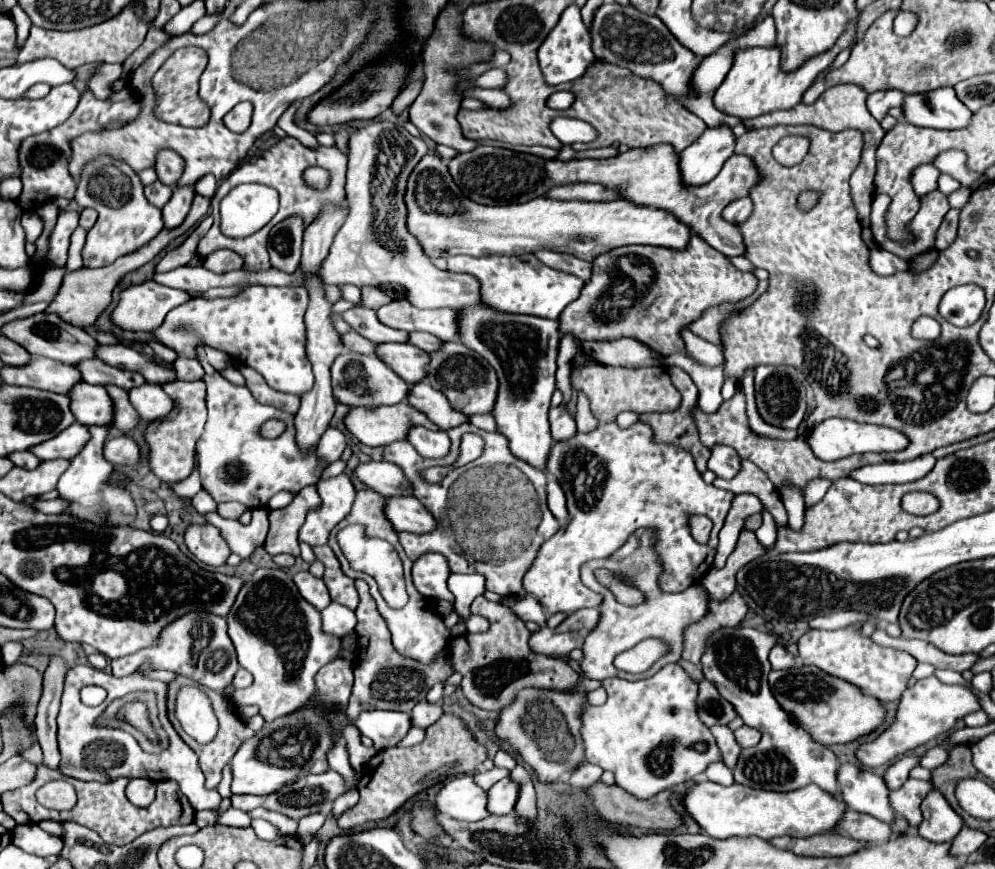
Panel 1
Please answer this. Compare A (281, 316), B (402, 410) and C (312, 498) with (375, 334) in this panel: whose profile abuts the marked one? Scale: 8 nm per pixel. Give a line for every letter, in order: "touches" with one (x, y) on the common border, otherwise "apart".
A: apart
B: apart
C: apart

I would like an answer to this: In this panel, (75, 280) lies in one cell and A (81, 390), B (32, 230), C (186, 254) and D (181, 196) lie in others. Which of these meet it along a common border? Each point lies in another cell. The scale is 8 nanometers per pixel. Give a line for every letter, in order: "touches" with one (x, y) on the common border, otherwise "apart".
A: apart
B: apart
C: touches (199, 221)
D: touches (184, 219)

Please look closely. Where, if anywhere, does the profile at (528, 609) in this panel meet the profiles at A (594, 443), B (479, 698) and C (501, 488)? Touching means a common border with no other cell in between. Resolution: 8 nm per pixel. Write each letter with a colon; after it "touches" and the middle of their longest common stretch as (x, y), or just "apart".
A: touches (539, 603)
B: touches (513, 611)
C: touches (512, 595)

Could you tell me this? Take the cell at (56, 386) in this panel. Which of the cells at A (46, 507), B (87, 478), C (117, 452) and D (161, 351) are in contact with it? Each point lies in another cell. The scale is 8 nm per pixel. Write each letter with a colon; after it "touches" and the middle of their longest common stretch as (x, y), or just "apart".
A: apart
B: apart
C: apart
D: apart

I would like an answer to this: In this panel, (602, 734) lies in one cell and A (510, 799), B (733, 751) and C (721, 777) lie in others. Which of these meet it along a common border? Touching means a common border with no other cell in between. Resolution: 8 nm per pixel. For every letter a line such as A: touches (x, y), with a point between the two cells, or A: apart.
A: apart
B: touches (716, 743)
C: touches (710, 764)

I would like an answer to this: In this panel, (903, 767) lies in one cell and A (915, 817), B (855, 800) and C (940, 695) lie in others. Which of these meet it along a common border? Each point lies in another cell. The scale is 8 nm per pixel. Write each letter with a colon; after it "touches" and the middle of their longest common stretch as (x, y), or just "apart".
A: touches (900, 787)
B: touches (885, 783)
C: touches (897, 757)

